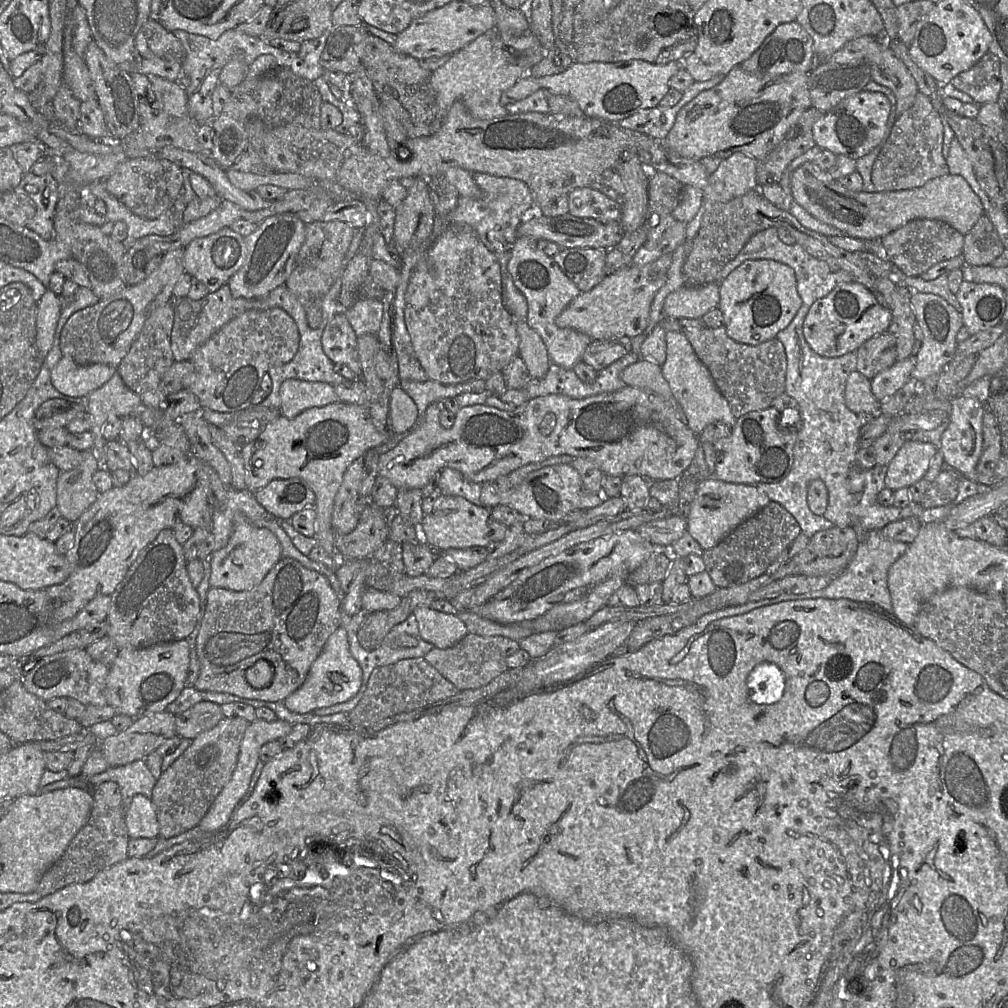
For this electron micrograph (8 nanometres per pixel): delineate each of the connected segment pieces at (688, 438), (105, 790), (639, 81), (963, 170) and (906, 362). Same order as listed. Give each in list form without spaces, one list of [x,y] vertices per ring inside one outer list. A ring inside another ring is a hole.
[[[625,386],[619,391],[612,393],[600,393],[594,396],[589,396],[584,399],[572,399],[570,397],[552,394],[539,396],[530,399],[525,404],[518,406],[513,411],[502,411],[485,404],[466,406],[461,408],[456,414],[454,425],[449,428],[443,428],[439,423],[439,415],[442,410],[440,403],[430,404],[420,422],[411,430],[411,432],[393,449],[379,456],[378,473],[379,476],[387,478],[397,489],[422,489],[428,484],[440,470],[444,468],[452,468],[460,472],[465,479],[474,483],[491,482],[503,475],[509,475],[512,471],[523,467],[530,463],[541,462],[553,456],[570,455],[574,458],[580,457],[594,463],[605,475],[624,478],[631,475],[640,475],[645,479],[650,480],[670,480],[678,479],[684,471],[693,464],[695,453],[700,446],[700,438],[687,425],[687,418],[677,401],[666,401],[660,396],[647,392],[645,390]]]
[[[103,782],[92,789],[93,805],[87,823],[69,843],[63,855],[42,876],[36,892],[42,897],[70,884],[84,883],[99,872],[128,858],[128,831],[119,786]]]
[[[640,59],[619,62],[574,62],[566,70],[555,75],[536,78],[526,73],[503,93],[500,103],[505,107],[544,89],[554,95],[572,98],[586,117],[619,123],[640,110],[658,106],[670,89],[669,80],[681,67],[682,61],[671,61],[665,65]]]
[[[956,137],[953,138],[950,144],[947,164],[949,173],[952,175],[962,176],[967,181],[971,189],[979,196],[984,208],[984,214],[987,215],[987,212],[991,208],[991,202],[989,197],[981,188],[974,173],[972,163]]]
[[[910,357],[896,361],[892,366],[879,373],[871,380],[871,390],[875,398],[883,402],[899,389],[911,378],[911,373],[916,365],[916,357]]]

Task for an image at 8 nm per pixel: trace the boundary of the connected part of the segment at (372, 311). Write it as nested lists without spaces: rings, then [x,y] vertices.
[[[371,298],[357,300],[344,315],[357,337],[364,334],[377,335],[383,318],[382,301]]]

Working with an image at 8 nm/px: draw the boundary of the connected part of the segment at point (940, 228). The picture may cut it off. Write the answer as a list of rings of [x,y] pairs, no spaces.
[[[916,219],[882,238],[888,260],[910,277],[919,277],[932,266],[963,254],[964,235],[946,222]]]

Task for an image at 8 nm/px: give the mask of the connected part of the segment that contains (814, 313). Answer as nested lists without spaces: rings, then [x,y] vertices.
[[[853,281],[837,286],[812,304],[804,320],[803,333],[815,353],[834,358],[857,351],[871,338],[888,332],[891,322],[891,310],[882,306],[868,288]]]

